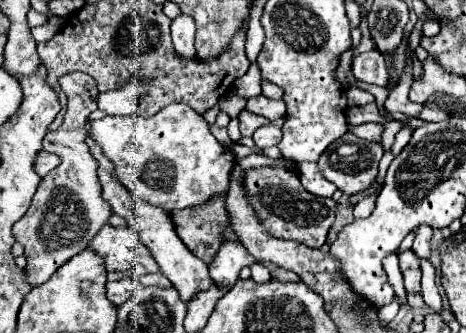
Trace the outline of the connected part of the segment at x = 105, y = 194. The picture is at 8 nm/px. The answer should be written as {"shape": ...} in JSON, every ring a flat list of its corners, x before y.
{"shape":[[88,138,86,140,90,146,92,156,98,160,98,178,102,184,102,198,110,204,112,212,118,214,120,218,124,218,128,222,130,228,134,228,138,232,138,236,142,238,142,242,146,244,146,248,152,252,154,260,160,266,160,272,174,284,174,288,180,292,180,298,184,302,188,302,190,298,194,298,198,292,206,290,208,284,212,284,210,276,208,276,208,264,204,264,200,258,196,258,186,246,184,242,178,238,176,230,174,230,174,222,170,218,168,212,164,212,162,208,152,208,146,202,136,200,116,178,114,174,114,164,108,162,108,158,102,154,102,150]]}

